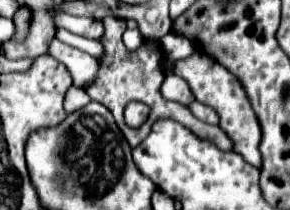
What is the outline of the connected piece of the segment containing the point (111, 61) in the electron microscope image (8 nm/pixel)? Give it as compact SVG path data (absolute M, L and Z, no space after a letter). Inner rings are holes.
M105 18L103 26L105 26L105 32L99 38L99 42L103 44L103 54L97 56L99 68L97 68L97 74L95 74L93 82L87 84L85 92L91 96L91 100L101 102L103 106L107 106L113 112L115 122L117 122L119 130L125 134L125 138L129 140L131 148L139 146L147 138L147 134L151 132L151 126L153 126L153 122L157 118L173 118L173 120L181 122L183 126L187 126L197 136L203 136L203 138L211 140L211 142L215 142L219 148L223 148L223 150L231 150L233 148L231 140L225 136L225 132L219 126L209 126L209 124L197 120L187 106L175 104L173 100L165 100L165 96L161 96L161 84L163 84L163 78L165 78L165 70L163 70L165 54L163 54L163 48L161 48L159 42L153 42L153 40L143 42L137 50L131 52L131 50L125 48L125 44L121 40L121 36L125 32L125 24L123 24L121 18ZM129 102L143 102L151 110L147 120L139 128L131 128L123 120L123 110L125 110L125 106Z

